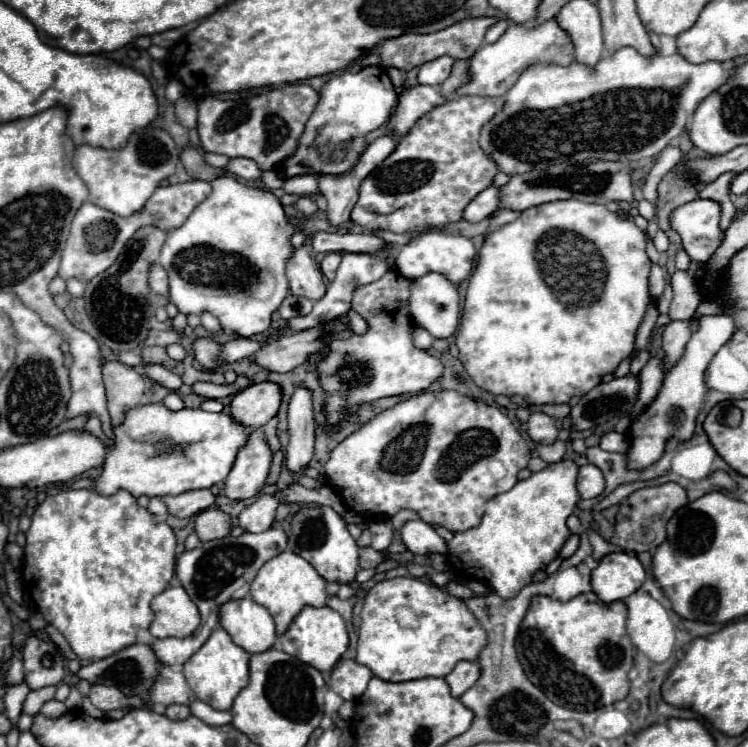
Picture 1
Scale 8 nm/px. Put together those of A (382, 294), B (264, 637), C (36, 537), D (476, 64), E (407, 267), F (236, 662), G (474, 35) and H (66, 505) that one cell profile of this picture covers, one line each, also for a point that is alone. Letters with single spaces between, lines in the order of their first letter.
A
B
C H
D
E
F
G

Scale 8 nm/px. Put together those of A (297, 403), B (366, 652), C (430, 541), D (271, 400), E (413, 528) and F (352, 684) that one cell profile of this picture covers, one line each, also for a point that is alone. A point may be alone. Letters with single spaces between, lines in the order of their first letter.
A
B
C E
D
F

